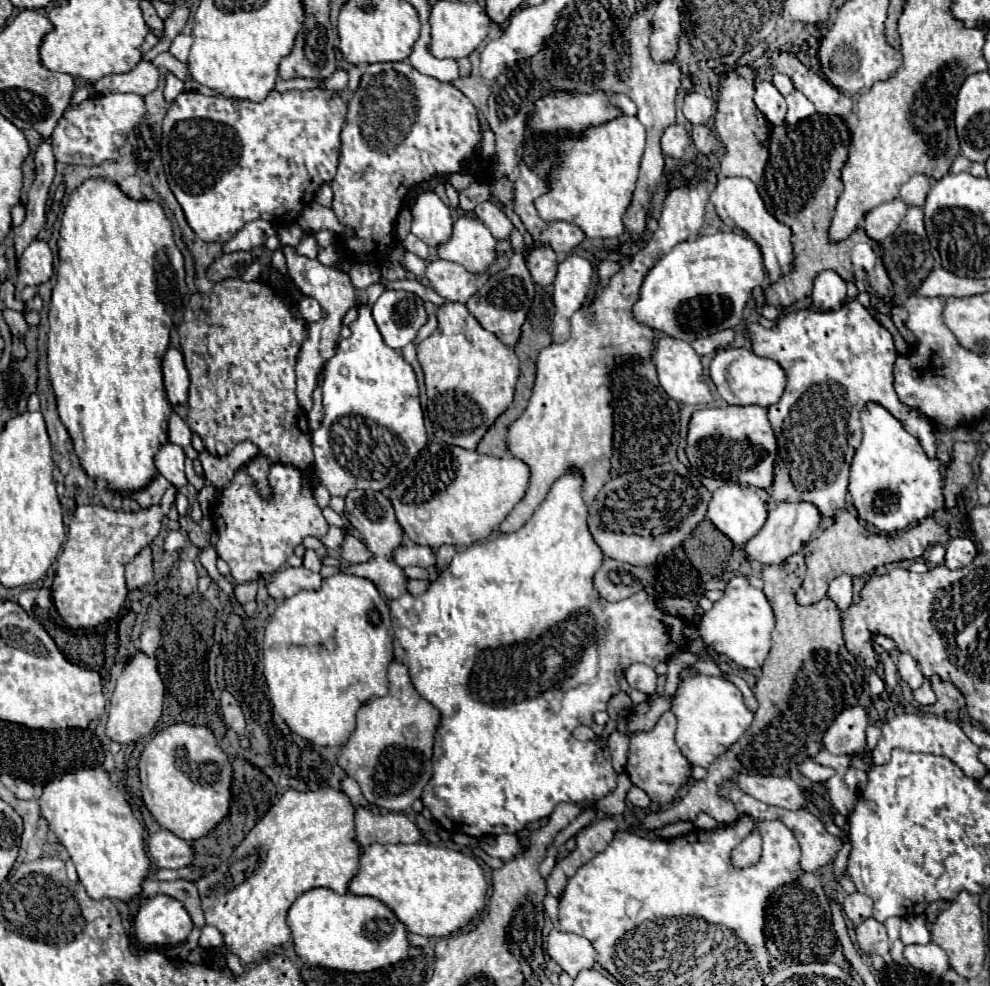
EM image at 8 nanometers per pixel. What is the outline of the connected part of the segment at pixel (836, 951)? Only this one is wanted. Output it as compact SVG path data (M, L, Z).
M800 874L790 884L776 888L770 896L766 910L766 950L770 958L784 964L810 964L810 962L832 962L842 970L848 970L848 962L842 954L842 946L838 942L836 932L832 930L832 914L828 906L828 898L820 880L814 874Z

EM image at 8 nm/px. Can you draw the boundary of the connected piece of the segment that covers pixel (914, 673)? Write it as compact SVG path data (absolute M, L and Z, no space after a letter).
M900 652L900 654L896 656L896 666L898 666L900 678L902 678L904 682L908 682L908 686L910 686L912 690L916 690L916 688L922 684L924 676L922 676L922 672L920 672L916 660L914 660L908 652Z

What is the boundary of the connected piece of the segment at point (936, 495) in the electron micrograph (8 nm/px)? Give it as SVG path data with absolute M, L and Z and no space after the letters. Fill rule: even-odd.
M866 404L862 414L862 444L850 466L850 486L858 518L880 532L898 532L932 516L944 506L938 460L926 458L920 442L880 404Z

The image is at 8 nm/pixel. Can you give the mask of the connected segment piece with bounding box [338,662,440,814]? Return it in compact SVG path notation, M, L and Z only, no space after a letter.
M392 662L388 668L388 694L374 698L356 714L356 730L338 752L338 766L354 778L364 798L388 812L412 812L412 802L420 798L432 776L432 742L440 720L438 710L418 696L406 666Z

